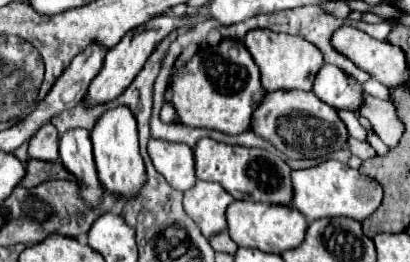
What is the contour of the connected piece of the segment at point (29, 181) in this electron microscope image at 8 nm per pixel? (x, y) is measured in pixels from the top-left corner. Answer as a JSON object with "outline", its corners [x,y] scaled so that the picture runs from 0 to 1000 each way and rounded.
{"outline":[[[68,607],[63,676],[54,683],[54,714],[88,714],[88,706],[122,691],[122,683],[171,683],[171,691],[180,691],[180,676],[156,645],[151,622],[112,622],[112,615]]]}

